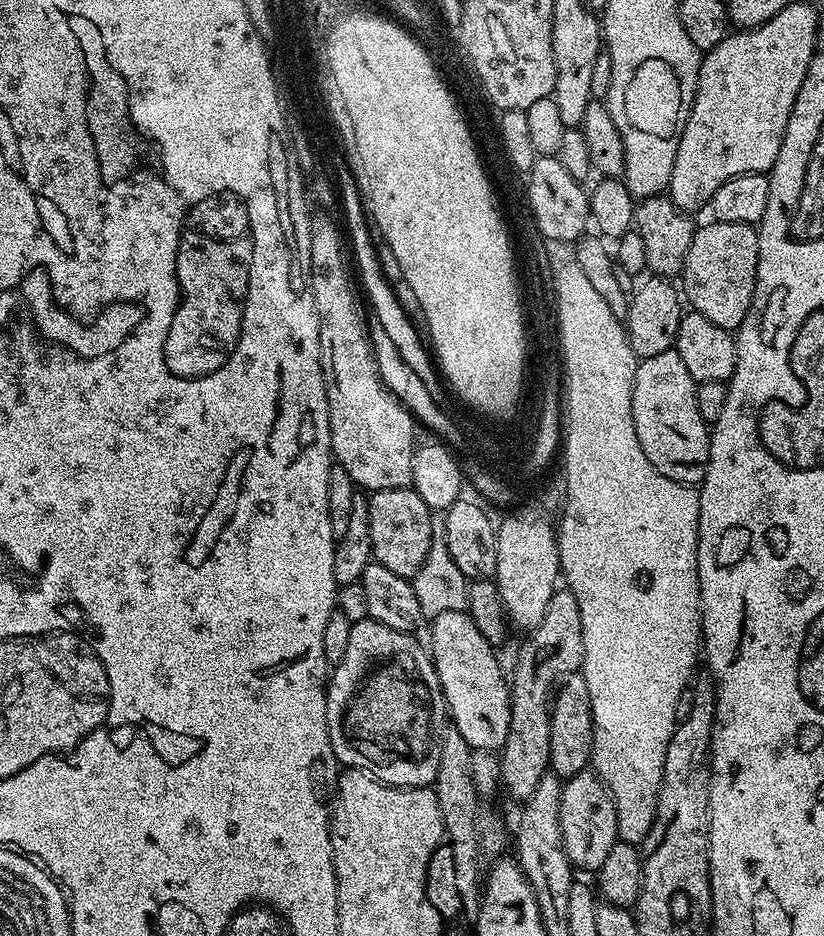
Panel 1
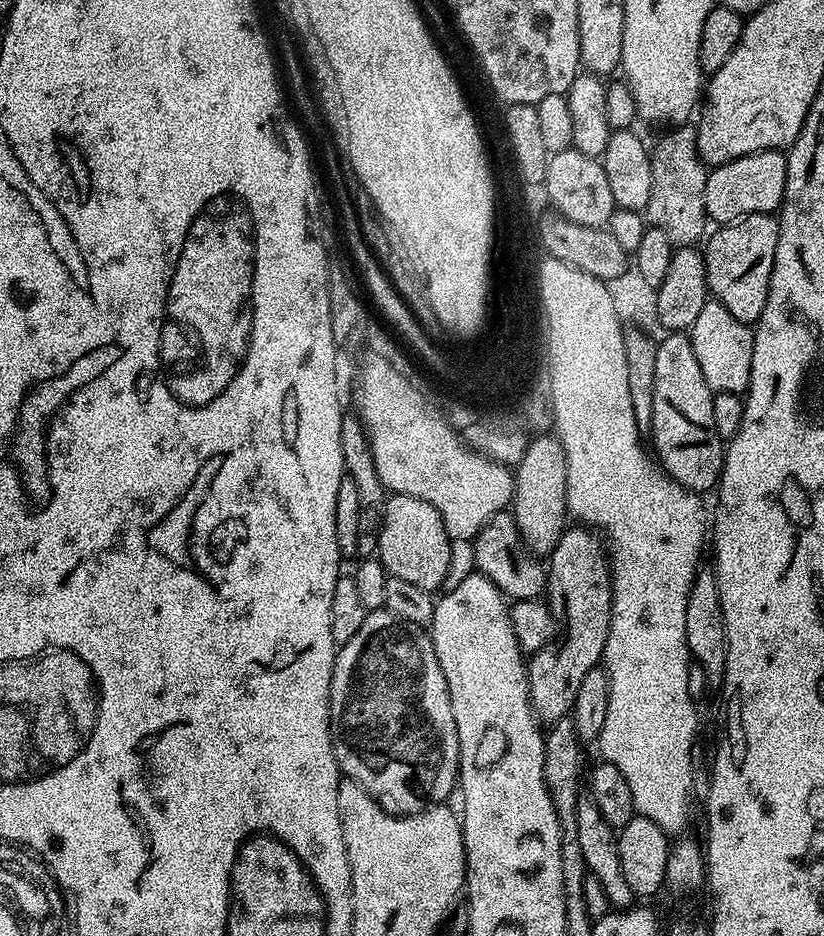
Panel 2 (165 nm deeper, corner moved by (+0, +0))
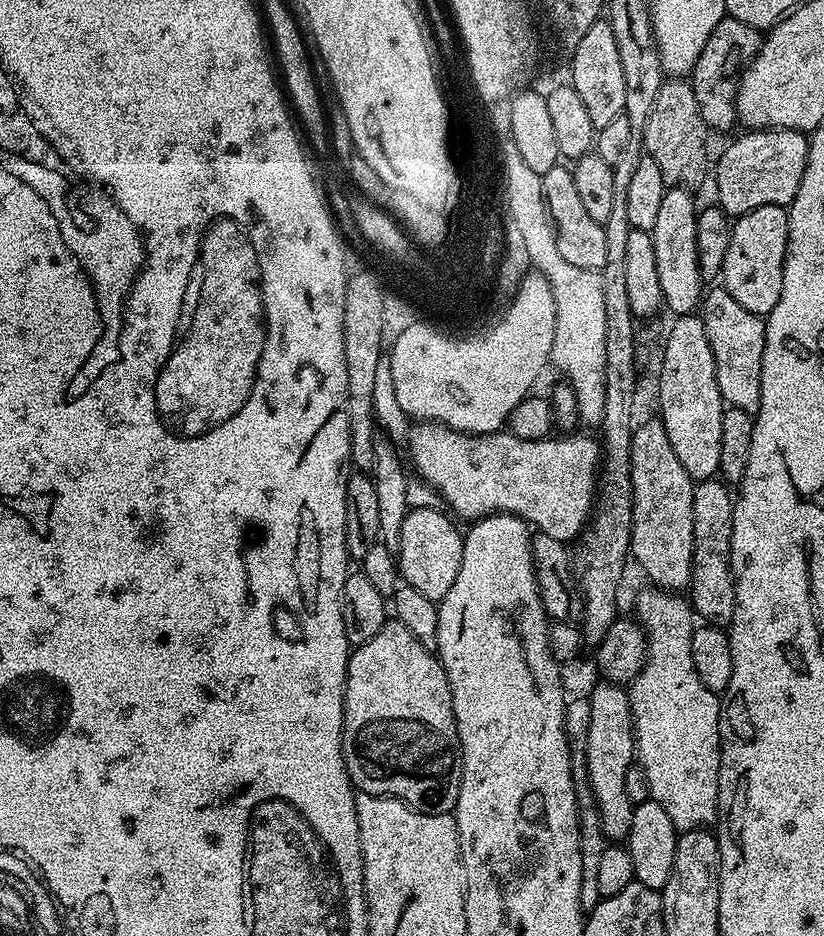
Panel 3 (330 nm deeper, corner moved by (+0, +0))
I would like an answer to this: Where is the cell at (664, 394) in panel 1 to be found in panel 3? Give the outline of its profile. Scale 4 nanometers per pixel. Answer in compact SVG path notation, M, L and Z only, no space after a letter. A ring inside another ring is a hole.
M689 314L687 316L677 316L671 321L673 324L668 328L668 337L664 340L664 357L660 360L660 412L659 419L664 421L666 434L670 434L670 446L674 446L674 454L678 454L678 462L686 466L686 474L692 476L693 481L713 479L720 471L720 459L722 458L722 414L726 407L724 399L720 397L718 390L718 378L714 370L714 350L710 350L710 338L706 338L706 326L699 315Z

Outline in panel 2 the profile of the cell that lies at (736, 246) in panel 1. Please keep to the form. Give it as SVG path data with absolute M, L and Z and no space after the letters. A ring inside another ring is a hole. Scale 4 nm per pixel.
M763 212L750 214L732 224L717 227L712 237L707 237L708 245L703 245L704 253L704 281L708 284L711 299L722 302L738 322L752 326L760 319L762 310L766 306L766 298L770 290L770 278L774 270L774 250L778 250L778 230L780 221L775 215Z

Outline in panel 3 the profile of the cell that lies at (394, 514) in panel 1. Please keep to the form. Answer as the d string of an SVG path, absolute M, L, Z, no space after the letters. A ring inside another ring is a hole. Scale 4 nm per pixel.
M439 507L414 508L405 516L401 528L401 548L398 555L398 571L403 583L414 586L426 598L441 601L458 578L458 566L462 566L464 537L456 529L451 515L443 516Z

